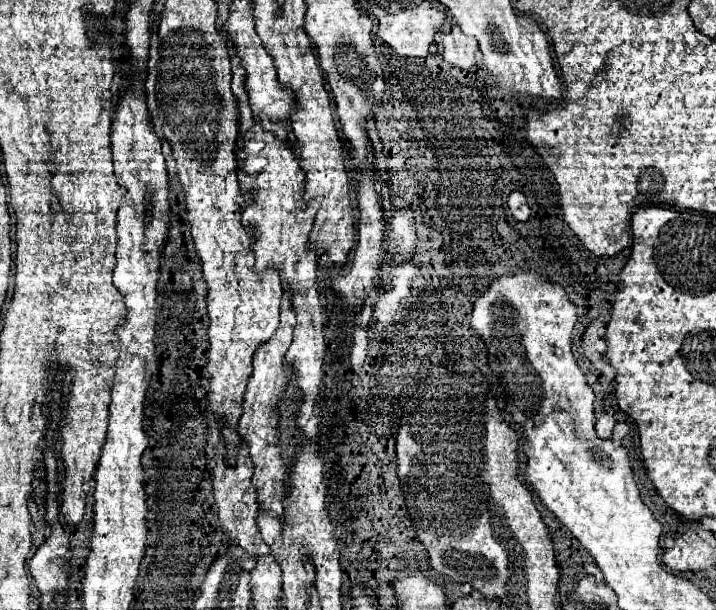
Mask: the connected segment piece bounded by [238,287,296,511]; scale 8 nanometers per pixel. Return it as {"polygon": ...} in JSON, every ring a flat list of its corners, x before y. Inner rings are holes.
{"polygon":[[290,287,284,289,282,295,282,311,280,311,280,327,276,329,276,333,262,345,256,347,254,351,254,371,248,379,246,385,246,395,242,401,242,417,238,421,238,433,242,437,242,443,248,447,248,455,254,463,254,477,252,477,252,485,258,493,258,505,262,511,270,509,270,503,276,497,276,487,278,487,278,477,284,475,286,467,280,459,280,433,276,429,278,423,278,413,276,413,276,405,280,401,280,389,284,387,284,383,288,381,290,375,290,363,286,363,284,355,286,349,292,343,292,329,296,323,296,315,294,315,294,307,290,305]]}

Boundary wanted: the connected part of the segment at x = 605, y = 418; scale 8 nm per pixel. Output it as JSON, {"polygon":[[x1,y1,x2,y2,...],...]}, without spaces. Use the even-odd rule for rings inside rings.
{"polygon":[[602,413,600,417,598,417,598,421,596,421,596,431,598,431,598,435,600,437,610,437,612,435,612,429,614,429,614,425,616,425,616,421,614,421,614,417,610,417,608,413]]}

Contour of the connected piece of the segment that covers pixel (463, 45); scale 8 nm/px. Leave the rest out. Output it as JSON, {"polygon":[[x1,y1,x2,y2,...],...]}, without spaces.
{"polygon":[[452,25,450,33,438,35,436,47,446,63,460,69,470,69,478,61,478,41,466,37,458,25]]}

